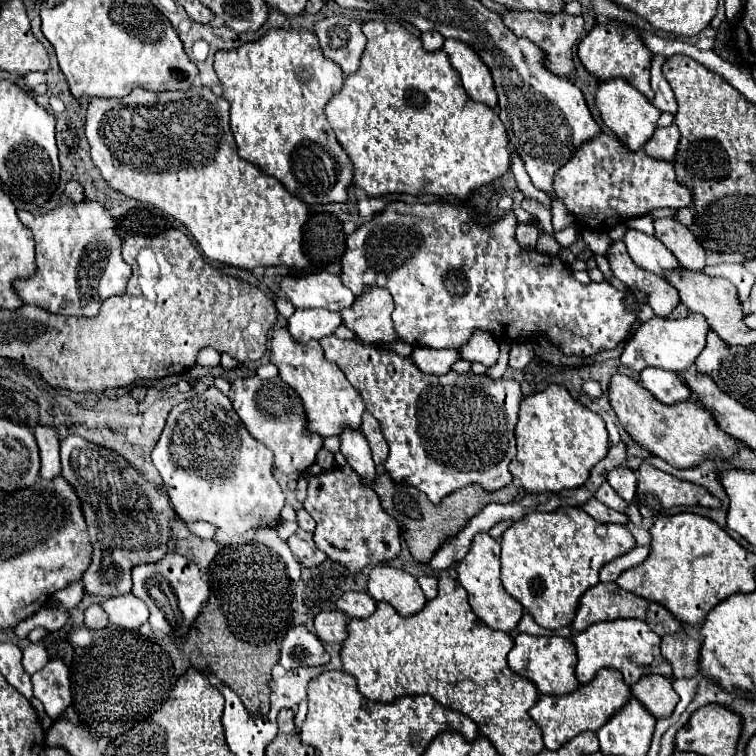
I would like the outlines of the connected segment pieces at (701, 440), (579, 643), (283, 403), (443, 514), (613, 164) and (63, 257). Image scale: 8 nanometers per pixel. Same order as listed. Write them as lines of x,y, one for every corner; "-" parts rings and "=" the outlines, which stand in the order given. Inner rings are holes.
613,375
609,385
609,401
619,417
619,423
625,427
625,431
645,449
649,449
653,455
665,459
669,465
677,469
687,469
701,465
703,461
723,461
731,459
737,451
741,451
745,445
733,437
727,437
717,425
717,421
711,417
707,409
703,409
697,401
681,401
675,405
663,405
661,401
655,401
647,389
643,389
635,379
627,375
=
615,619
615,621
603,621
603,623
593,623
589,629
577,633
573,637
573,645
577,649
577,681
589,683
595,673
603,667
609,669
619,669
623,673
625,683
631,687
635,685
643,675
647,673
659,673
665,677
671,677
671,667
659,653
661,637
653,633
647,623
639,619
=
235,379
231,383
229,399
251,437
255,437
259,443
273,451
275,469
285,475
293,475
303,473
315,463
315,457
323,447
323,437
319,437
319,433
311,433
305,427
307,415
303,413
303,401
299,401
299,395
291,387
287,387
283,379
=
385,471
375,479
373,487
381,499
383,509
401,523
401,535
407,541
407,547
409,547
413,559
419,563
429,563
431,557
437,553
437,549
445,541
455,537
467,525
467,519
473,515
467,511
467,501
483,501
485,505
489,505
489,503
513,503
515,497
519,495
519,487
515,487
513,483
505,485
503,489
493,491
493,493
479,489
479,485
469,485
469,487
463,487
463,489
447,495
439,505
433,505
423,491
391,481
391,475
=
601,133
595,139
591,139
587,145
577,151
567,165
555,173
553,189
557,197
563,201
567,211
575,217
579,229
591,229
591,231
609,231
611,227
619,225
621,221
627,221
631,217
641,217
649,213
655,207
689,207
691,205
691,191
683,185
679,185
675,177
675,167
673,161
659,161
649,157
643,149
639,151
629,151
615,135
611,133
=
67,201
63,205
57,205
53,211
43,215
33,215
29,211
17,211
23,225
27,225
33,231
35,237
35,275
15,279
15,293
29,305
43,307
51,313
61,315
85,315
95,317
101,301
105,301
111,295
119,295
125,291
127,281
131,277
131,265
127,265
121,257
121,243
123,239
117,235
117,223
111,211
101,201

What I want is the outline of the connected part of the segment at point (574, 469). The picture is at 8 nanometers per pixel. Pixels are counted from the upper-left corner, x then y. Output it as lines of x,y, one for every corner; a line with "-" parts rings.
555,383
521,401
515,437
517,457
511,461
509,471
527,493
559,493
563,489
581,487
589,479
591,469
609,451
605,421
571,399
567,389

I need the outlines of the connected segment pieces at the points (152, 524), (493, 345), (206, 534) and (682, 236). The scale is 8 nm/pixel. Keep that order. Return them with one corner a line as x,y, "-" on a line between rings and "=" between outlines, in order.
71,435
61,441
61,467
61,475
77,489
93,545
93,561
83,573
83,595
109,599
127,593
131,589
131,569
141,563
155,563
167,553
169,519
173,517
173,509
167,505
167,497
151,483
147,483
143,475
139,475
123,457
101,445
89,443
79,435
=
475,329
469,343
465,343
461,349
461,359
467,361
481,361
487,367
495,365
499,359
499,345
493,339
491,333
483,331
483,329
=
205,521
191,523
191,525
189,525
189,529
191,529
195,535
203,537
203,539
213,539
213,537
215,537
215,525
211,525
211,523
205,523
=
659,219
655,221
655,235
685,269
705,269
705,251
685,225
681,225
675,219

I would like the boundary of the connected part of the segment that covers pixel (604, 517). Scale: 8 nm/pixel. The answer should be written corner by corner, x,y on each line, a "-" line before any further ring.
593,497
593,499
589,499
587,503
583,503
583,505
581,505
581,509
583,509
585,513
589,513
595,521
603,523
603,525
607,525
607,523
623,523
623,525
627,525
627,523
629,523
629,517
627,517
627,515
617,513
617,511
613,511
613,509
605,507
603,503
595,501
595,497

